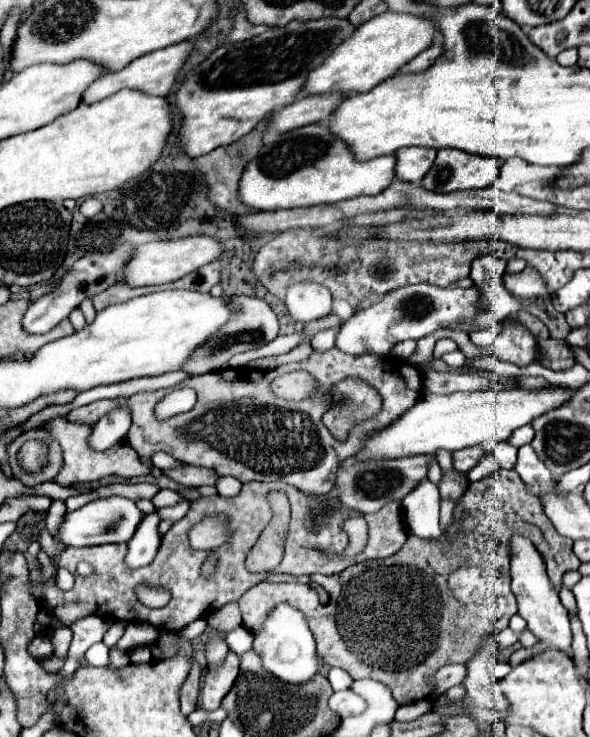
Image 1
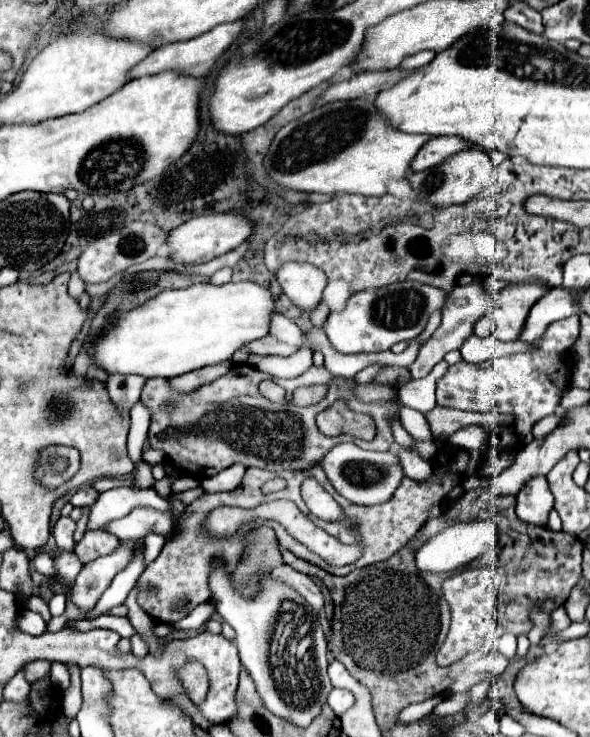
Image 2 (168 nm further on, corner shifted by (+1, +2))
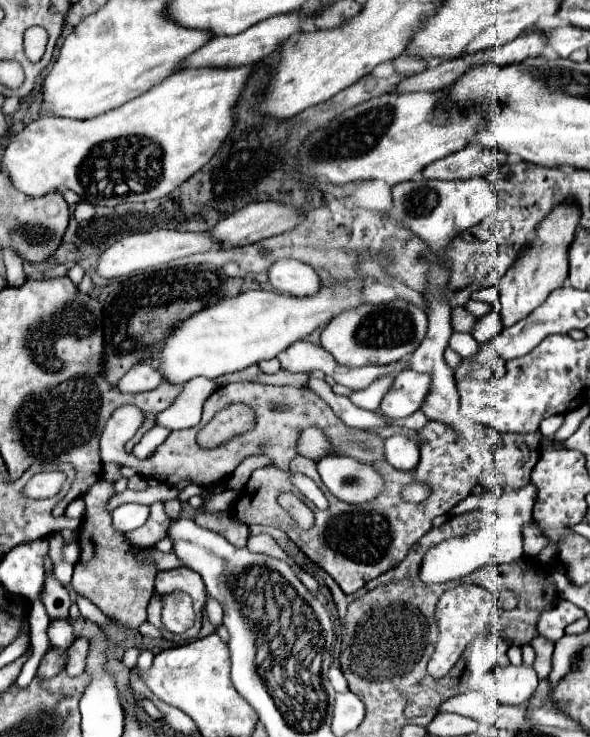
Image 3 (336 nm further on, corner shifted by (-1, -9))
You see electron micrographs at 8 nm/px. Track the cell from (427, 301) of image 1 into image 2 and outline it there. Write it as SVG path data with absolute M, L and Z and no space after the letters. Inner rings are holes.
M394 282L376 290L356 292L344 306L344 310L330 312L324 322L324 332L332 348L340 354L360 354L360 352L384 352L396 342L414 340L426 328L426 322L434 310L444 306L446 292L438 288L424 286L420 282Z

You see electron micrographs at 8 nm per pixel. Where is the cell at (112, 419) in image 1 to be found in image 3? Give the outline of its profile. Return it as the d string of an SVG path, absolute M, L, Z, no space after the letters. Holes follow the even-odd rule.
M140 363L134 365L120 381L118 381L118 389L122 393L142 393L142 391L150 391L154 387L158 387L162 383L162 377L158 371L154 371L150 365Z

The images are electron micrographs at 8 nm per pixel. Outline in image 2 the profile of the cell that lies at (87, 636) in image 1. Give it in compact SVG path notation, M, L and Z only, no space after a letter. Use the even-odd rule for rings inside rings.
M55 593L54 598L50 600L50 612L52 616L60 616L66 608L66 595L64 593Z

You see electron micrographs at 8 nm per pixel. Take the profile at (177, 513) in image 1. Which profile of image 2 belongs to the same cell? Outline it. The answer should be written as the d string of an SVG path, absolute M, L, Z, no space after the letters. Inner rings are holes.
M112 488L102 492L92 506L88 530L102 530L112 520L128 516L134 508L154 508L160 512L170 510L166 498L160 498L154 488Z

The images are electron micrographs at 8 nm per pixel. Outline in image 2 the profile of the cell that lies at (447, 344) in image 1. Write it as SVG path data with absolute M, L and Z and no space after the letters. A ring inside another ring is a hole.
M474 334L466 338L466 342L460 348L460 354L466 362L486 362L492 358L500 358L500 356L510 356L516 352L528 352L530 346L528 344L520 344L516 342L502 342L496 336L488 336L488 338L476 338Z

